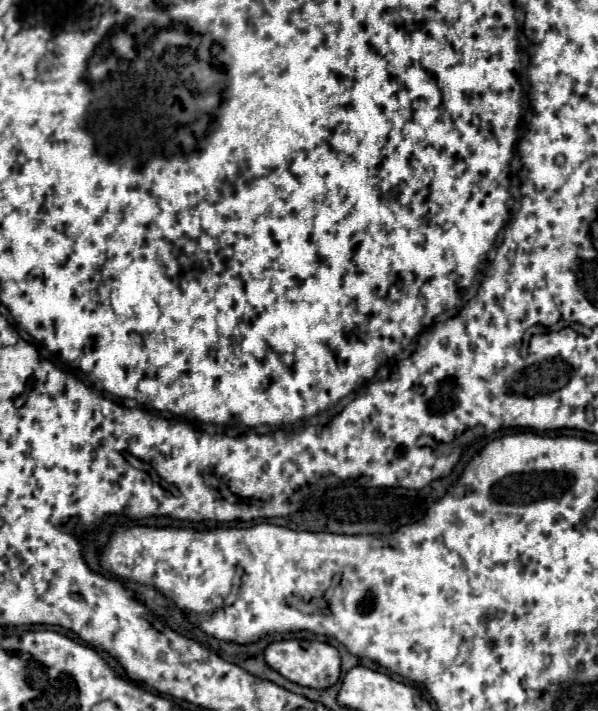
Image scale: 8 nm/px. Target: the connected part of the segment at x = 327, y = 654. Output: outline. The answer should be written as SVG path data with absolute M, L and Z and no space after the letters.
M280 640L280 642L270 642L264 648L264 660L266 664L276 670L282 672L284 678L288 678L290 682L296 682L300 686L310 686L310 688L330 688L338 682L340 678L340 654L332 644L320 642L320 640L302 640L298 644L298 640Z

